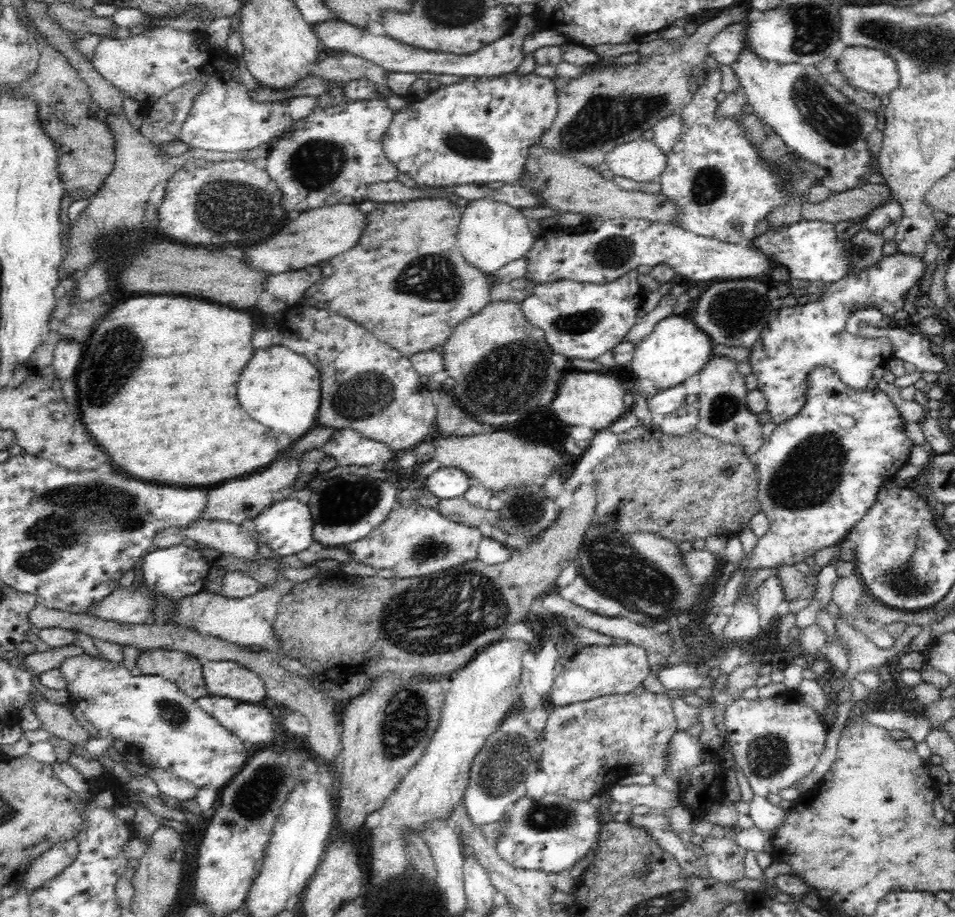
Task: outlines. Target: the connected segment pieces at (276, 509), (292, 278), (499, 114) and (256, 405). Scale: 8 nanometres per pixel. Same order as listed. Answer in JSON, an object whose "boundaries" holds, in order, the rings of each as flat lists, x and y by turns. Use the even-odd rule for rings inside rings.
{"boundaries":[[[298,500,274,502,252,520,256,524,256,535,278,556,302,552,315,542,310,508]],[[318,265,306,266,304,270,268,276,268,280,263,284,263,292,276,300,283,298,287,308,297,306,301,304,305,290,322,277,320,269]],[[533,72,482,79,468,77,453,84,440,85,427,98,417,99,416,102,414,96,406,96,407,103,395,110,396,114,382,137,382,148,386,158,396,165,399,172,410,176,419,186,443,188,488,182,516,185,526,171,530,147,540,142,541,136,556,119,558,95,554,77,542,77]],[[282,344,255,349,240,376,238,400,260,424,278,430,278,434,294,434,297,439,317,426,314,414,319,412,321,403,321,376,310,360]]]}

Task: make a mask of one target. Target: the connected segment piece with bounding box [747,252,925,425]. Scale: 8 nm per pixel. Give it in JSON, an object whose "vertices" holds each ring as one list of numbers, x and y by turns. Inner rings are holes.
{"vertices":[[898,252,883,257,878,264,866,268,864,272,847,275,842,280,827,283,823,289,818,290,821,298,816,302,780,308,777,315,773,316,774,318,762,329,759,339,750,348,751,353,747,361,750,363,753,374,756,375,757,388,766,397,769,420,774,424,782,424,784,420,800,412,800,408,806,402,808,372,812,372,814,366,829,366,852,390,866,390,868,382,873,378,874,368,881,365,887,366,887,363,895,358,890,339,882,337,866,340,862,336,848,332,845,327,848,316,857,310,877,308,884,315,902,315,902,306,906,302,910,288,923,277,925,271,923,258]]}

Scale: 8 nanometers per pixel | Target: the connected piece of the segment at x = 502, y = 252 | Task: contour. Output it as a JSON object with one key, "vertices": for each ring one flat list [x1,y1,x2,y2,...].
{"vertices":[[480,198,480,200,469,201,461,216,457,232,457,245,464,259,480,272,486,275,495,273,497,270,510,265,512,262,526,257,526,253,532,248,537,237,532,235,528,229,531,218,526,217,520,208,496,202,492,198]]}

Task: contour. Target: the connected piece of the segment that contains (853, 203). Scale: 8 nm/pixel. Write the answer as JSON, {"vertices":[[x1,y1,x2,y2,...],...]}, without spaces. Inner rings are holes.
{"vertices":[[864,183,841,193,832,193,824,202,802,203,801,218,809,221,831,222,834,225,854,218,864,220,892,197,894,196,888,185]]}

